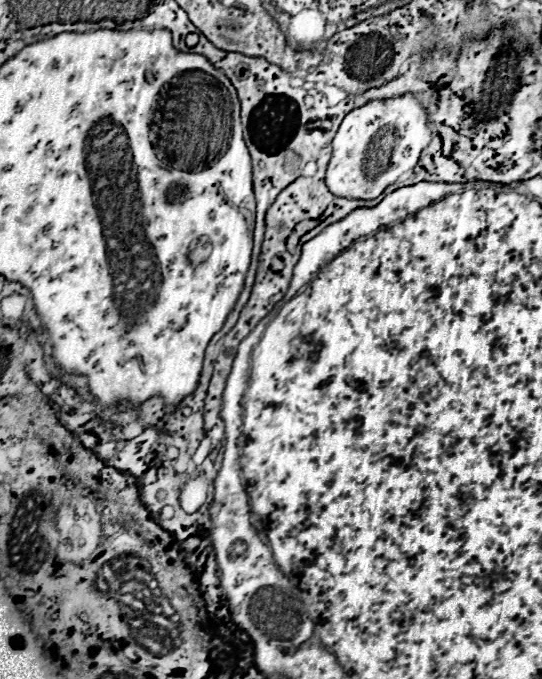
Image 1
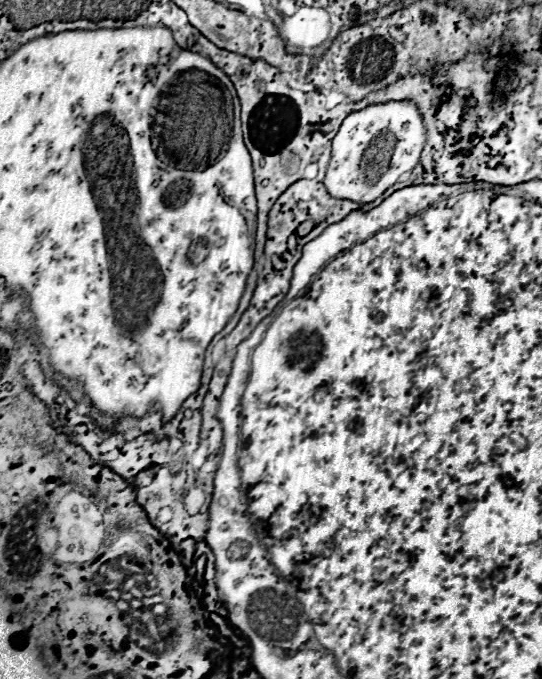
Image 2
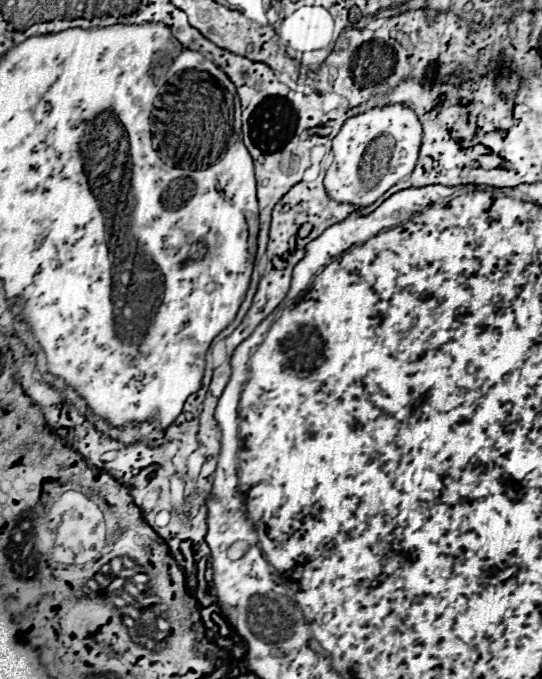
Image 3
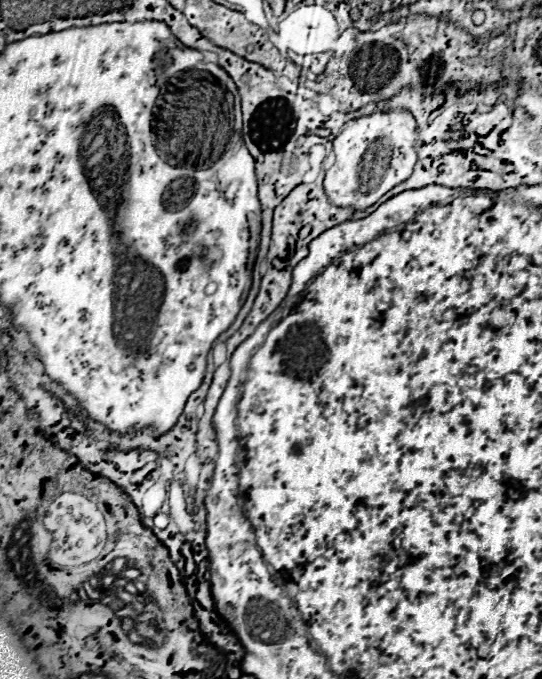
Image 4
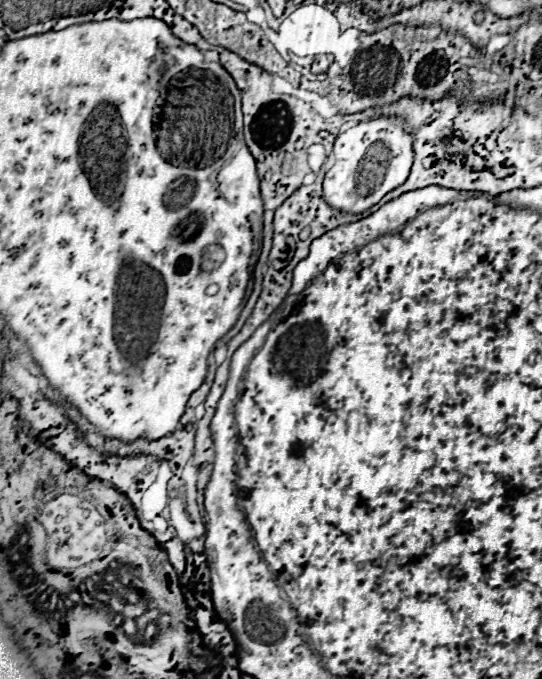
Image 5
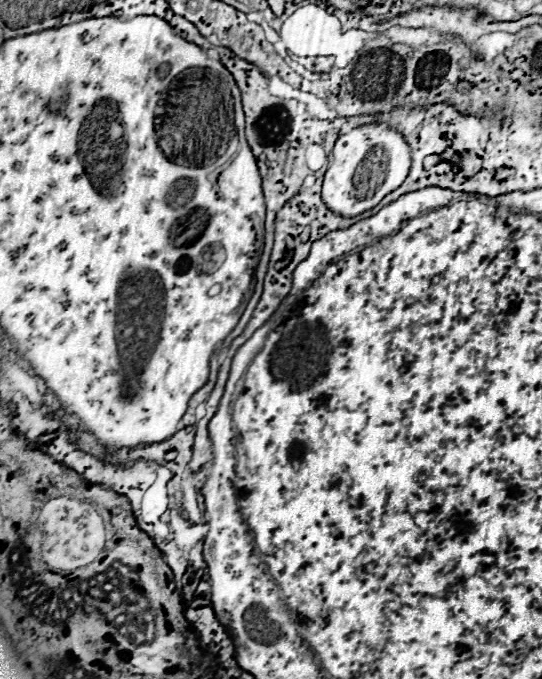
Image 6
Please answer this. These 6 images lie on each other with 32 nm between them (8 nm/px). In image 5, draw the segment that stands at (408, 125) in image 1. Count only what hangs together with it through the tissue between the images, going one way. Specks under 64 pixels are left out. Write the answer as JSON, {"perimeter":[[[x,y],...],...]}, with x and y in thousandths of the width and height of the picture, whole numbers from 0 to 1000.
{"perimeter":[[[686,174],[664,180],[627,197],[616,209],[616,244],[598,262],[598,295],[627,312],[664,315],[701,297],[708,286],[734,277],[756,256],[764,239],[756,197],[745,194],[738,177]]]}

